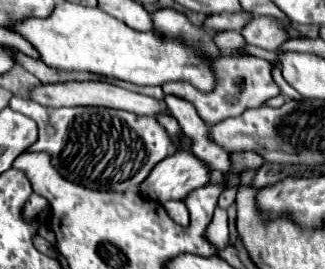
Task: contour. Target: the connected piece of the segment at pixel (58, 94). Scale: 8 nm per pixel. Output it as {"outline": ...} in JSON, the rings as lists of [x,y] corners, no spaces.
{"outline":[[[65,82],[65,84],[45,84],[31,92],[31,100],[49,106],[49,108],[61,108],[61,106],[101,106],[101,108],[115,108],[115,110],[127,110],[137,116],[173,116],[165,100],[157,100],[145,94],[129,92],[121,86],[109,84],[109,82]]]}

